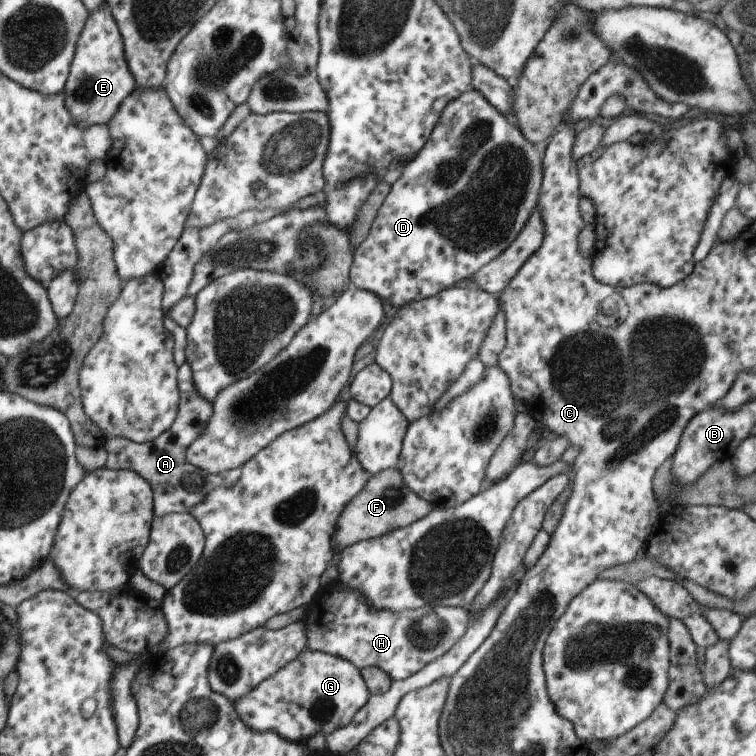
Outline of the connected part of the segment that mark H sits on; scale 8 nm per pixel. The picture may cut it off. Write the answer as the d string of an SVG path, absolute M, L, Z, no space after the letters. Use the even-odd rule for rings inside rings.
M339 578L335 583L322 586L314 600L307 604L305 618L302 622L308 637L306 649L325 652L349 660L360 670L364 667L381 668L392 681L399 681L416 674L431 660L446 654L469 627L469 612L464 607L448 605L426 605L422 608L390 612L388 609L371 607L366 597L358 589L349 589Z

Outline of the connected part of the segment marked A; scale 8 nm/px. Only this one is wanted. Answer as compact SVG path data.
M184 361L179 368L177 384L182 384L182 416L178 416L178 424L174 424L174 428L170 427L151 441L137 443L124 437L114 437L105 444L108 457L104 467L115 471L133 470L152 485L156 517L191 512L209 492L218 487L232 486L241 475L241 467L211 475L187 461L187 448L205 431L213 413L213 406L195 391L190 365Z

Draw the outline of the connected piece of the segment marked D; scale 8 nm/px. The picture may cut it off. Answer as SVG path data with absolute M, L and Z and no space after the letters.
M468 88L457 99L450 101L442 113L440 120L435 124L426 144L414 155L403 161L402 176L391 186L382 206L378 209L369 235L355 248L353 263L349 270L349 279L356 288L375 292L384 300L396 306L404 307L405 304L424 300L434 296L440 291L453 287L456 282L470 278L485 264L502 254L516 240L523 226L530 220L531 211L537 208L538 193L542 182L542 155L536 151L535 146L522 136L519 127L513 124L497 108L494 108L478 91Z

